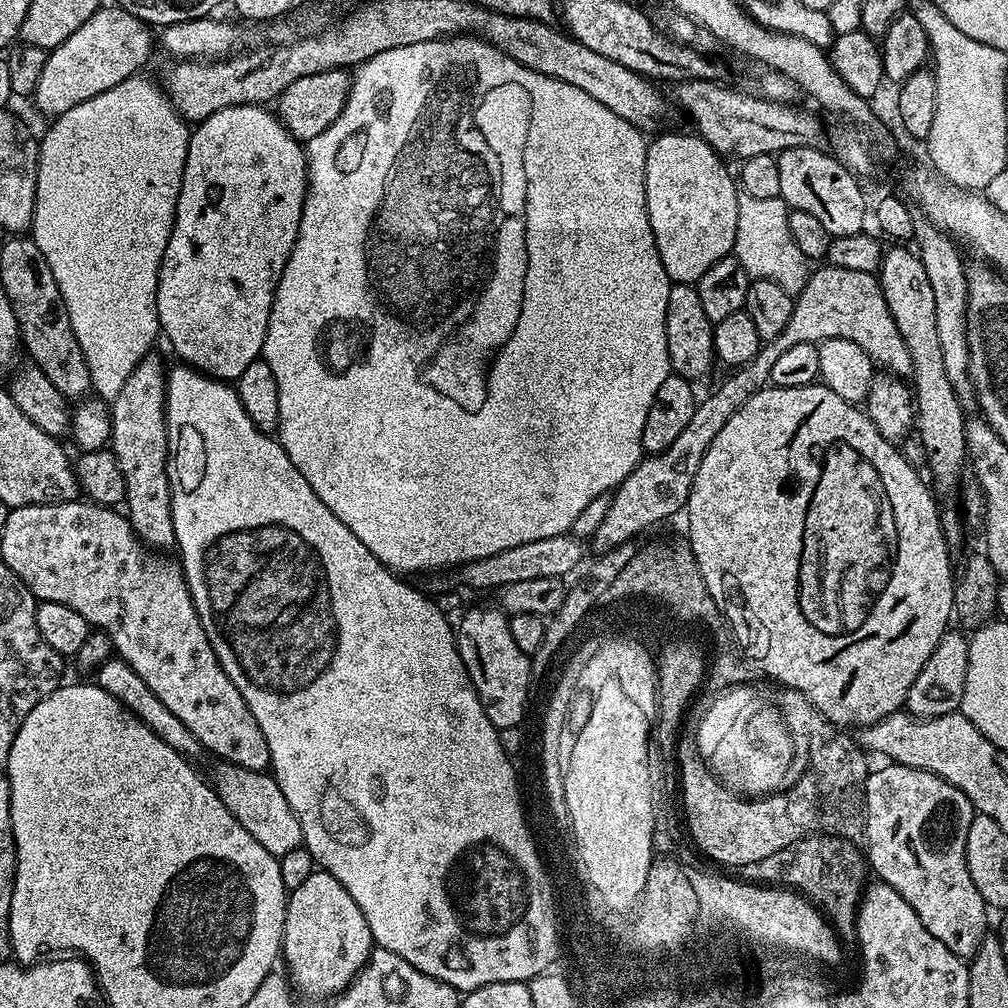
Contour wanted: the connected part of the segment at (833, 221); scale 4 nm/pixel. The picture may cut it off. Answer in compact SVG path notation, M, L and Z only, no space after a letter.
M791 148L776 156L782 190L779 197L788 203L789 209L806 210L826 226L833 236L853 236L864 232L864 219L869 219L870 204L864 201L857 177L835 155L824 148Z

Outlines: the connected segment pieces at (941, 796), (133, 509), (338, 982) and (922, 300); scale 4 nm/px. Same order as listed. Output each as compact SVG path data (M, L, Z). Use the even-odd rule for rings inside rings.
M891 762L885 768L869 771L864 795L864 835L866 837L866 860L871 871L877 872L879 879L889 884L910 906L914 906L914 914L942 942L961 958L975 956L978 946L988 928L989 909L986 907L982 894L978 894L978 886L970 878L970 870L966 866L966 834L970 834L970 822L974 809L970 798L962 794L950 782L941 776L930 774L926 770L918 770L910 766L902 766Z
M149 354L134 366L134 374L126 378L126 386L118 392L118 398L111 401L112 435L110 447L116 455L116 464L124 479L124 500L126 515L136 536L144 545L152 550L168 550L176 542L174 522L172 521L172 495L168 481L168 427L166 426L166 364L163 364L155 354Z
M326 871L312 872L302 886L287 893L287 898L282 945L282 960L288 963L286 975L299 995L301 992L321 1002L327 1001L343 992L364 969L374 947L370 926L366 926L362 910L346 894L342 882Z
M892 246L892 249L881 255L878 265L878 279L882 298L886 298L886 306L894 318L894 326L898 326L898 334L902 334L902 342L906 342L906 350L910 350L912 371L910 382L914 387L914 432L925 448L927 475L931 487L937 497L957 495L961 487L960 475L966 472L968 460L968 439L964 425L965 405L958 398L954 386L950 386L950 378L946 378L946 362L942 362L942 346L938 339L938 317L934 307L934 289L930 287L930 277L926 274L926 266L922 266L919 255L908 246Z

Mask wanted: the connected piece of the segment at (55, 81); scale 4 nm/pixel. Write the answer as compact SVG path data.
M101 6L97 12L66 42L49 51L42 78L34 93L34 101L48 118L61 116L66 110L118 86L126 78L137 75L154 48L154 32L144 21L119 6Z

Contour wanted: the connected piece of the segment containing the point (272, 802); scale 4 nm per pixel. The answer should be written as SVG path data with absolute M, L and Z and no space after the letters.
M224 763L224 772L214 770L212 778L223 804L238 818L238 822L242 823L246 832L269 850L272 856L279 858L303 845L301 823L298 822L293 808L274 776L265 771L250 771L244 767Z

